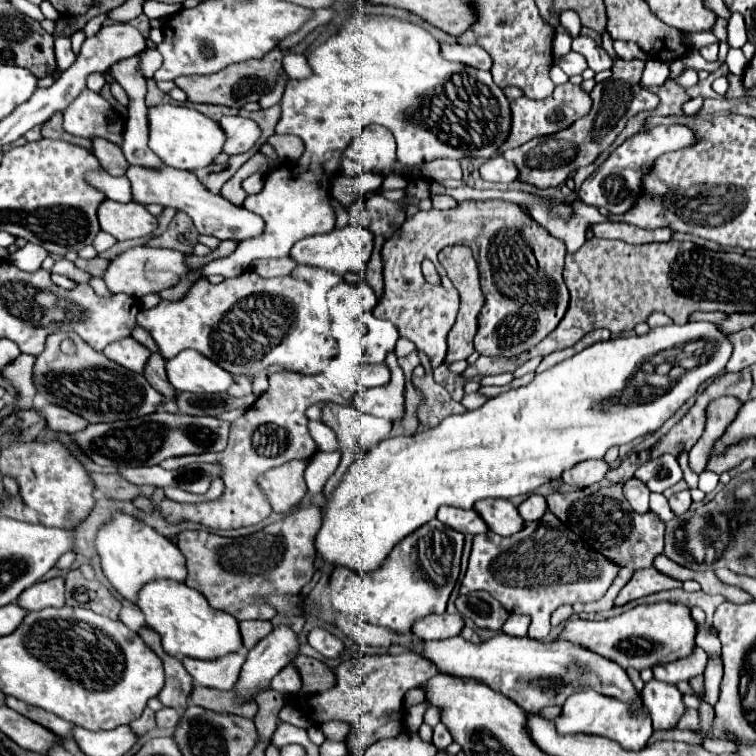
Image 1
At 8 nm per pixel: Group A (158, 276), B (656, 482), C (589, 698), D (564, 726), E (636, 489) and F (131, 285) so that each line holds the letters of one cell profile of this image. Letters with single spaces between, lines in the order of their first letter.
A F
B
C D
E

